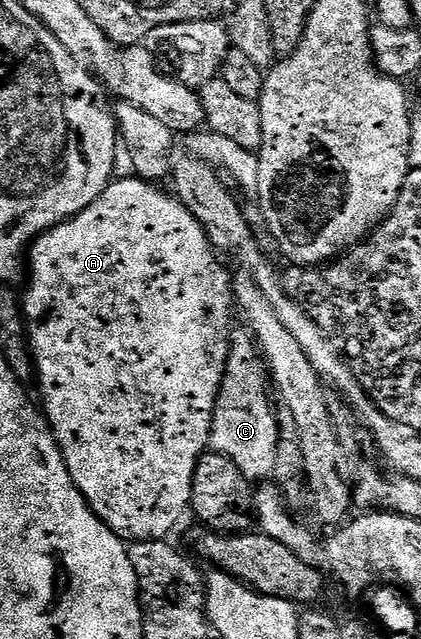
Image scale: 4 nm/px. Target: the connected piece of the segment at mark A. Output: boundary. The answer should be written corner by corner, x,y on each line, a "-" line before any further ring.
119,179
111,180
100,196
88,206
84,211
77,213
75,217
69,221
54,225
47,233
42,233
35,237
28,249
28,261
30,257
30,286
26,289
26,294
21,294
20,304
22,307
22,316
26,322
26,339
30,346
30,355
34,363
34,372
36,374
36,386
42,392
42,405
40,401
40,409
44,414
45,420
48,422
49,428
54,434
54,444
58,450
62,452
62,458
66,464
66,469
70,473
71,479
74,481
74,486
82,493
82,498
89,505
91,511
104,522
107,527
115,533
117,537
121,537
123,542
137,543
139,541
161,541
169,538
170,532
174,529
174,524
182,517
182,512
187,512
190,504
190,483
193,477
193,469
195,462
207,452
208,449
208,434
211,429
211,417
214,414
215,403
218,398
220,382
218,383
218,373
214,370
214,336
218,333
218,316
225,311
226,308
231,308
232,297
228,290
232,285
231,274
226,274
222,270
220,262
214,258
216,254
215,246
208,238
207,233
202,228
201,224
195,220
189,211
171,195
169,192
161,193
157,189
157,184
151,183
149,180
131,179
132,181
118,181

